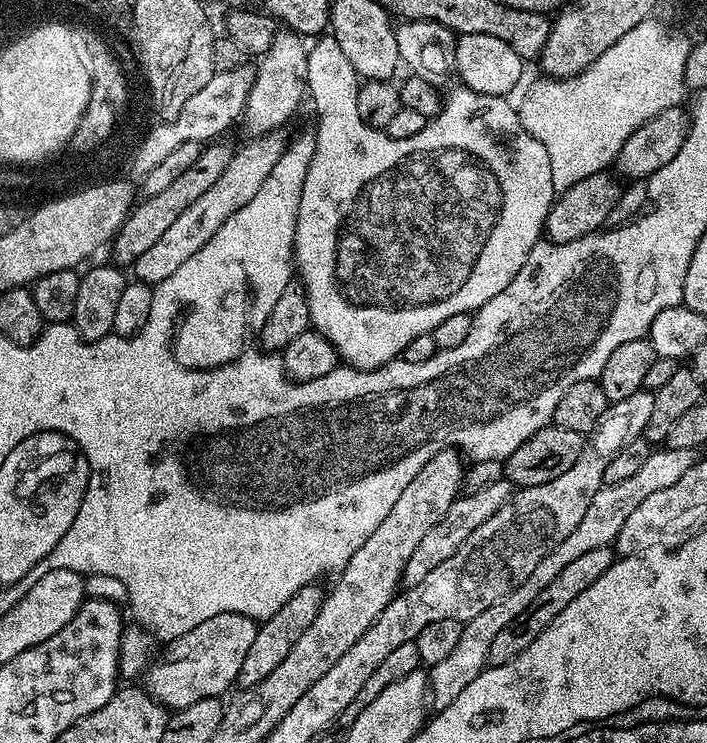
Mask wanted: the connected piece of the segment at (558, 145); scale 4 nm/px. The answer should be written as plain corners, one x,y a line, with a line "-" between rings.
622,34
614,46
608,47
589,68
583,68
577,76
567,78
540,78
540,81
518,104
520,124
546,150
550,160
552,191
559,194
565,188
590,178
590,174
607,169
622,150
622,144
660,111
681,103
686,93
684,67
690,44
632,44
628,34

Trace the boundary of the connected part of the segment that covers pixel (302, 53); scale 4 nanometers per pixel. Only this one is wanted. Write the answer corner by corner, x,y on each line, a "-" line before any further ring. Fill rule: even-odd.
287,30
277,31
270,50
259,57
254,84
244,104
244,115
240,124
248,132
248,136
255,138
264,136
268,132
281,129
282,125
298,108
305,93
305,62
307,49
305,41
297,32

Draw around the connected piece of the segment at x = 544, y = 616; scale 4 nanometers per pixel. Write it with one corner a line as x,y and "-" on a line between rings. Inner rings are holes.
606,547
590,550
578,557
575,562
568,563
551,580
550,586
546,586
546,590
542,590
542,594
538,594
538,598
527,601
524,604
525,608
516,612
516,620
510,622
510,626
506,626
506,630
502,630
495,636
488,651
487,667
502,666
506,662
518,658
518,654
522,654
522,650
526,650
526,646
530,646
530,642
534,642
534,638
538,638
538,634
542,634
542,630
546,630
546,626
550,626
550,622
554,622
554,618
558,618
558,614
562,614
562,610
566,610
566,606
570,606
570,602
574,602
574,598
578,598
578,594
582,594
582,590
587,590
590,582
598,582
598,578
602,578
602,574
606,574
606,570
610,570
613,562
613,549

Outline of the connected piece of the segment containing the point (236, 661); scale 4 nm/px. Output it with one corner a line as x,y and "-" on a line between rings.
214,614
214,618
206,618
206,622
198,622
194,630
176,637
167,645
164,657
153,659
142,673
142,687
148,695
163,704
169,710
194,706
194,702
202,702
202,698
220,698
228,687
236,684
238,670
242,670
242,661
254,643
257,621
242,614

